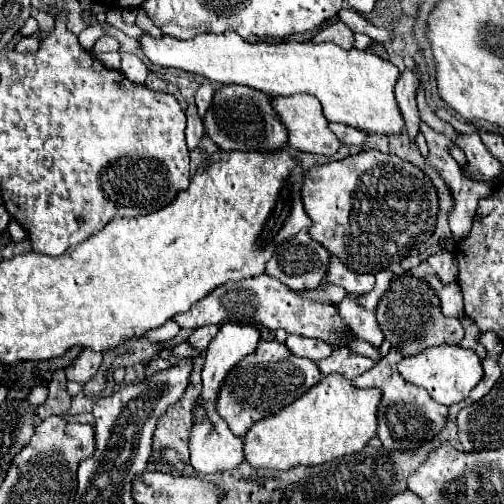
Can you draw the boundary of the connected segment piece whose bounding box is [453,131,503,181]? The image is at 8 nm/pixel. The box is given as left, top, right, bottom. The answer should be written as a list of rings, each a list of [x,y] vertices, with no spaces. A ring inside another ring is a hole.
[[[469,133],[469,135],[455,135],[453,143],[467,155],[467,167],[465,171],[469,177],[477,181],[493,181],[495,177],[501,175],[503,165],[485,149],[479,133]]]

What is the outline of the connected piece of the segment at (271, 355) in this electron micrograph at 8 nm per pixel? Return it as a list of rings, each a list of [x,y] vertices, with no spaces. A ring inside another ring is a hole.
[[[259,341],[253,355],[247,355],[229,371],[225,383],[221,383],[221,391],[215,399],[215,411],[233,435],[245,437],[247,431],[261,419],[271,417],[273,413],[281,411],[285,405],[293,403],[297,397],[307,393],[317,381],[321,373],[311,359],[301,359],[289,353],[289,349],[279,341]]]

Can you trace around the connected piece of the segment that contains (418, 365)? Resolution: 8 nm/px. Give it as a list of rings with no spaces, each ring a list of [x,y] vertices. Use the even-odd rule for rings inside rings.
[[[441,345],[441,347],[431,347],[419,355],[407,357],[399,363],[399,373],[413,385],[423,387],[429,391],[429,395],[441,403],[441,405],[453,405],[469,397],[471,389],[481,381],[483,377],[483,367],[481,359],[471,351],[461,345]]]

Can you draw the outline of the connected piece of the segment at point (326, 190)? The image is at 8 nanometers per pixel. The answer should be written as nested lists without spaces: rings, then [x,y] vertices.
[[[363,149],[345,159],[309,169],[301,195],[305,211],[313,221],[309,235],[357,273],[377,273],[391,263],[401,263],[433,235],[437,225],[439,197],[425,171],[393,153],[381,153],[377,149]]]

